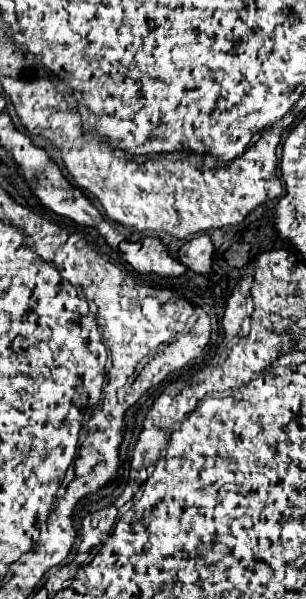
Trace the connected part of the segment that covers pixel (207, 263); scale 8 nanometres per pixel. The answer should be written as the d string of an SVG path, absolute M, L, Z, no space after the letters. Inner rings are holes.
M200 235L200 237L186 241L178 251L180 263L184 263L188 269L192 269L196 273L210 271L212 255L214 255L214 245L212 245L212 239L208 235Z

